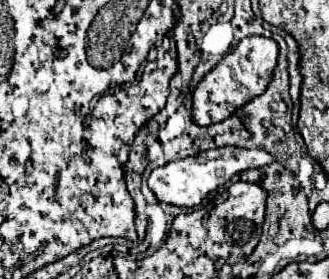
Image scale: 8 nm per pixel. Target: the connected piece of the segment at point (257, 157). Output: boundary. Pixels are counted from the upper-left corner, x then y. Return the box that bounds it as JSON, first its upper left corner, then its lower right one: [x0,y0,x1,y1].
[148,147,272,207]

